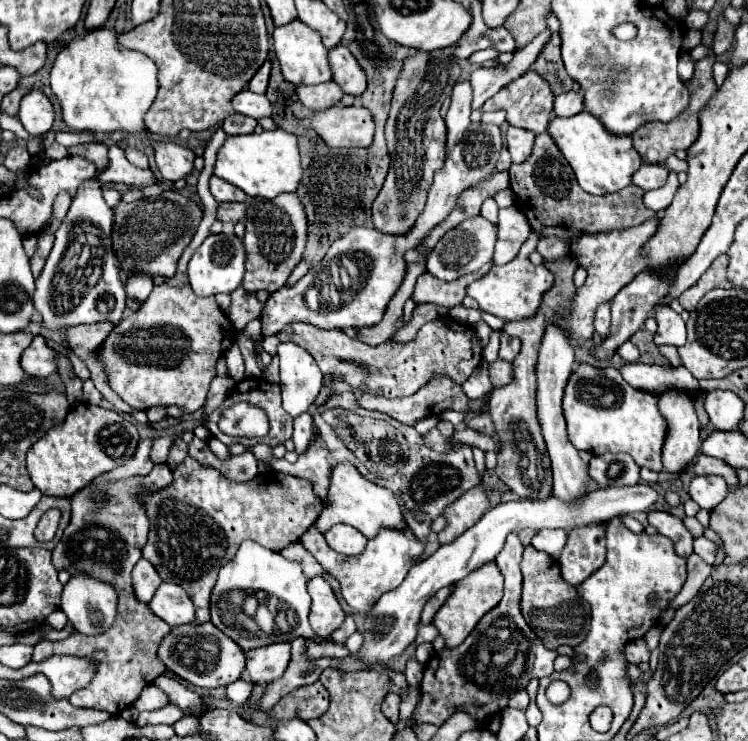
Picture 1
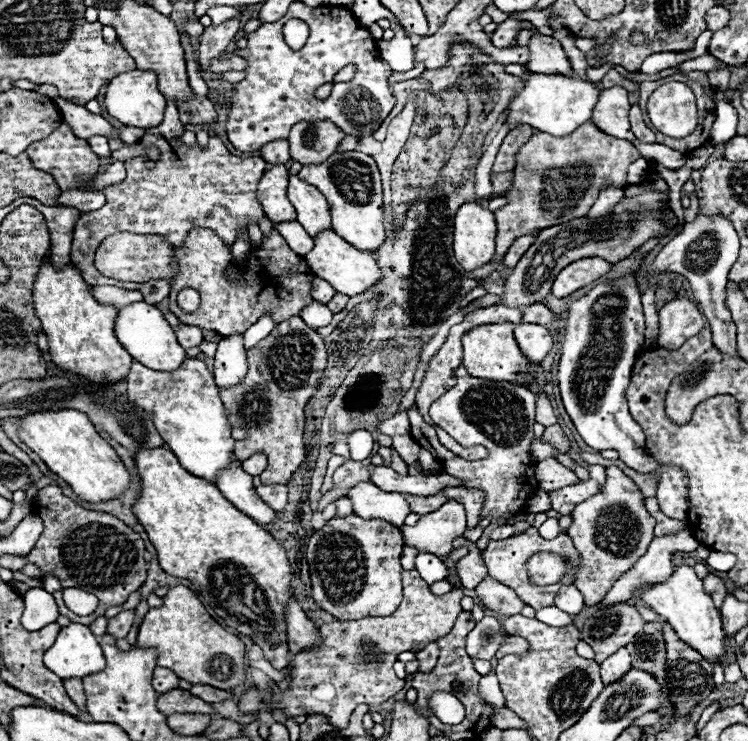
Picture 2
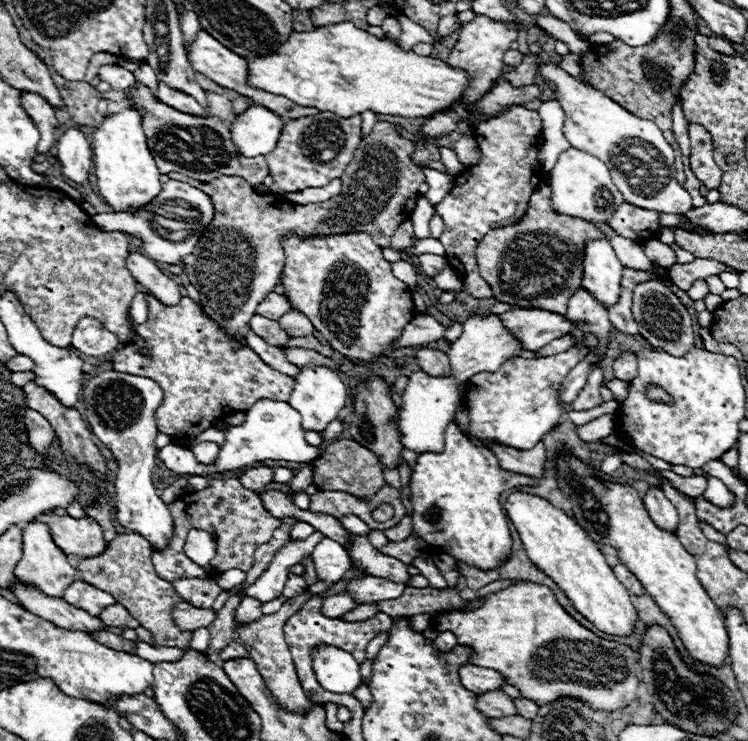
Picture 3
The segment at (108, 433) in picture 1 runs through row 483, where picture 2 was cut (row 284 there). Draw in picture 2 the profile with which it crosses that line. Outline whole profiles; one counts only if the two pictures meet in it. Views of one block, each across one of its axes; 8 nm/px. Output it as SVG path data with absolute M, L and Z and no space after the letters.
M44 258L36 272L32 298L36 316L40 318L42 328L48 336L52 362L58 368L84 376L94 384L116 382L128 376L132 356L118 342L114 332L118 308L96 302L96 298L92 296L92 286L84 282L80 270L76 270L72 262L56 270L54 264Z

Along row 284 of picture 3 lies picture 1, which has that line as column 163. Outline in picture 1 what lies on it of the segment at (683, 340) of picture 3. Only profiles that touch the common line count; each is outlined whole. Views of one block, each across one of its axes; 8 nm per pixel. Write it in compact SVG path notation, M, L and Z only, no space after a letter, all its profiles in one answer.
M210 622L184 624L172 628L170 634L164 636L164 640L160 642L156 656L166 666L166 670L200 688L216 688L236 682L242 676L246 662L244 652L236 646L236 642L232 642L224 632L220 632Z

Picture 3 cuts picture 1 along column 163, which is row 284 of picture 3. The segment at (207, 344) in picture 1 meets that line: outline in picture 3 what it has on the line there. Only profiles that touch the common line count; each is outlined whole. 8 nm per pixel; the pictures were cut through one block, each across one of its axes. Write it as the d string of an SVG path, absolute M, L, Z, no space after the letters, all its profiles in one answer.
M352 232L312 240L288 238L284 242L284 252L286 262L280 280L284 284L284 296L298 312L308 316L314 328L332 344L334 350L348 358L368 360L376 356L384 346L388 346L394 338L400 336L404 326L416 314L410 288L392 274L390 262L382 258L382 248L376 246L368 234Z

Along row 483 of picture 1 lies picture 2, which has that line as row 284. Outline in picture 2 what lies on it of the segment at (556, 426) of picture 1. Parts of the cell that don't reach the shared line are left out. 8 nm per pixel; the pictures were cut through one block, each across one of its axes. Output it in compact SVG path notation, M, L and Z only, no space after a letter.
M582 258L576 260L572 264L568 264L554 280L552 286L552 294L556 298L564 298L588 284L592 284L594 280L598 280L600 276L608 274L612 270L612 264L602 260L602 258Z

